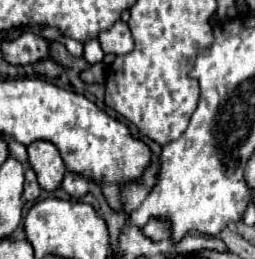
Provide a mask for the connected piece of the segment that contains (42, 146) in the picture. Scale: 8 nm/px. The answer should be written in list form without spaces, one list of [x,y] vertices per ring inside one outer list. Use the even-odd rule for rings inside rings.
[[[35,141],[27,147],[29,165],[37,173],[37,181],[41,189],[55,191],[65,175],[65,163],[59,155],[59,149],[51,141]]]

